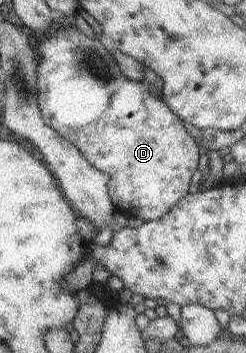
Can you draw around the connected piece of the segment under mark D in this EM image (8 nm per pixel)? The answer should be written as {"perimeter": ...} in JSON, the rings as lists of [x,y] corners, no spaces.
{"perimeter":[[[64,25],[58,28],[54,34],[46,33],[42,40],[37,42],[36,55],[38,55],[38,66],[36,66],[37,75],[37,89],[36,103],[38,103],[38,111],[42,121],[46,126],[56,131],[62,138],[71,142],[81,153],[82,156],[90,163],[90,166],[96,168],[96,170],[103,172],[107,175],[108,186],[107,193],[114,206],[114,209],[118,213],[122,213],[127,219],[139,219],[143,222],[149,220],[156,220],[160,216],[164,216],[170,208],[174,206],[182,198],[188,194],[188,184],[190,184],[190,178],[192,174],[196,172],[196,166],[200,152],[203,149],[200,147],[197,139],[192,138],[184,127],[179,116],[176,116],[162,98],[158,98],[150,94],[146,84],[142,81],[132,81],[123,78],[118,68],[118,64],[114,62],[111,52],[106,50],[104,46],[96,38],[90,38],[82,34],[76,27]]]}

